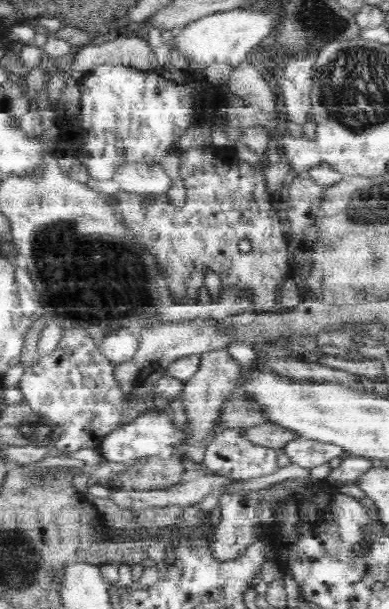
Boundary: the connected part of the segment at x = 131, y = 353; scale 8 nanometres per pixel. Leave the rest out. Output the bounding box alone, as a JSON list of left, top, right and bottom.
[102,327,141,362]

